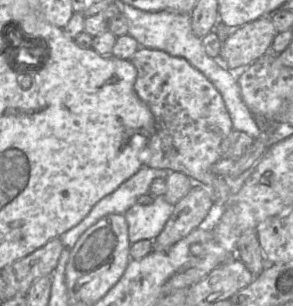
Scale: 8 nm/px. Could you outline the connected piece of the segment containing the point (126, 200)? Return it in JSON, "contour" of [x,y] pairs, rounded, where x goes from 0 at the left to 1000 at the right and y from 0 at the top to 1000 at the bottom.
{"contour":[[[485,542],[389,627],[334,657],[280,722],[198,775],[212,791],[215,817],[239,820],[273,768],[348,709],[372,699],[427,699],[468,663],[468,650],[481,637],[509,631],[512,605],[526,585],[563,585],[577,562],[587,559]]]}

